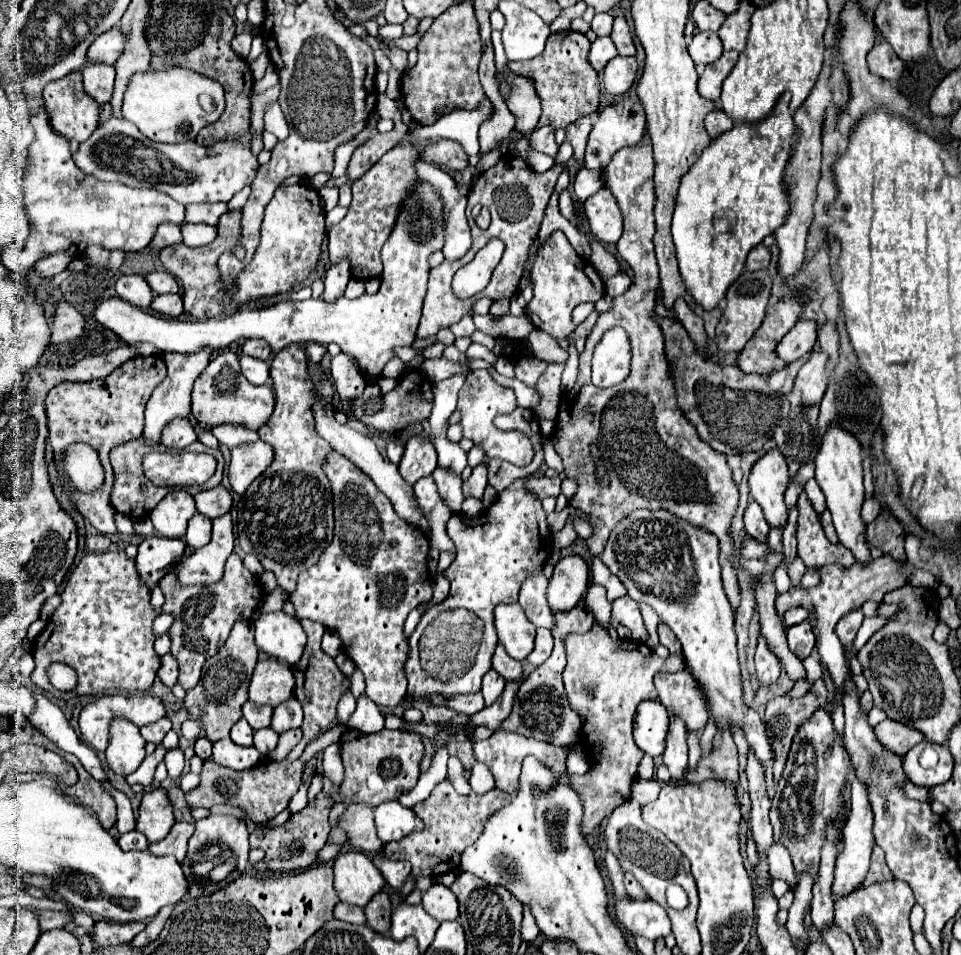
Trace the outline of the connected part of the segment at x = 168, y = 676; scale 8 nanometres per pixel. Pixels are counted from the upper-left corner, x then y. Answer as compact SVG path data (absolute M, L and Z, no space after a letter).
M165 654L161 657L161 666L159 667L159 677L161 681L170 689L178 681L178 663L171 654Z

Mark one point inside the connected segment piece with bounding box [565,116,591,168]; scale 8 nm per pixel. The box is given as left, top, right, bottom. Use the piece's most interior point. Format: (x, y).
(577, 133)

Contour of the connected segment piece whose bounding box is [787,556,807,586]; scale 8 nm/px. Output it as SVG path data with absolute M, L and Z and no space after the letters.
M799 556L791 562L791 566L787 568L789 570L789 576L791 576L791 582L793 582L793 586L795 586L795 580L801 580L801 576L805 574L805 570L807 570L807 566L799 560Z

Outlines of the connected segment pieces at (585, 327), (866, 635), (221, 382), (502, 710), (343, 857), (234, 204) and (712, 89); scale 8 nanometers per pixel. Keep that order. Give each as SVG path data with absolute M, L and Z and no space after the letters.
M591 312L591 316L589 316L589 318L587 318L587 320L585 320L585 322L583 322L583 324L581 324L581 326L578 326L574 332L572 332L567 340L570 343L572 340L578 340L581 338L587 338L587 336L590 334L591 332L591 328L593 328L593 326L595 326L595 320L597 320L597 316L599 316L599 314L597 314L597 312Z
M875 616L875 618L865 618L863 620L863 624L861 624L861 628L859 628L859 632L857 632L857 638L855 638L855 648L859 650L863 644L867 644L867 640L879 630L879 628L883 628L883 624L887 624L887 620L889 618L881 618L881 616Z
M223 352L215 356L209 366L197 376L193 386L193 418L199 430L211 430L215 424L243 424L247 428L263 426L275 406L273 384L253 386L239 370L239 356Z
M523 676L519 680L513 680L513 682L507 682L505 684L505 690L503 694L499 696L499 700L495 700L495 704L491 706L485 706L481 712L473 714L469 718L469 724L475 728L479 724L485 724L487 728L491 730L497 730L501 726L501 722L511 714L511 708L513 708L513 700L515 700L515 690L519 690L519 684L523 682Z
M341 852L333 868L337 896L347 904L363 908L385 886L385 878L363 852Z
M247 186L245 190L241 190L241 192L239 192L239 196L235 196L235 198L233 198L233 200L227 204L227 212L233 212L233 210L243 208L243 206L245 206L245 202L247 202L249 192L251 192L251 186Z
M723 52L721 58L705 68L705 72L699 76L699 94L707 100L717 102L721 96L721 84L733 70L737 62L737 52Z

